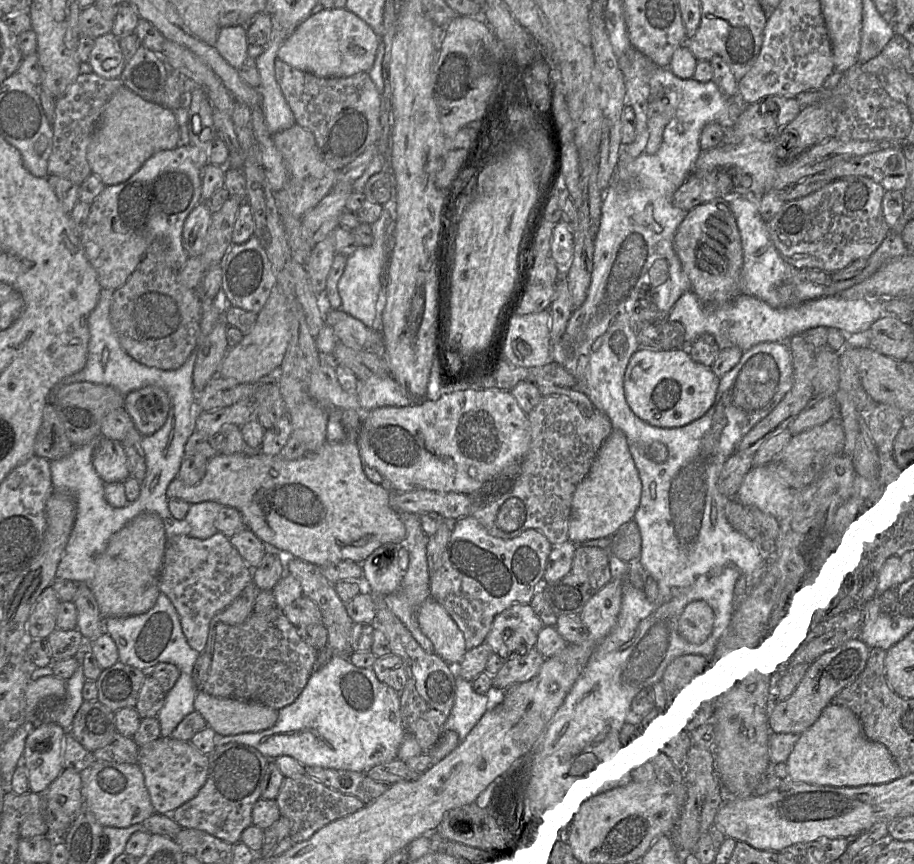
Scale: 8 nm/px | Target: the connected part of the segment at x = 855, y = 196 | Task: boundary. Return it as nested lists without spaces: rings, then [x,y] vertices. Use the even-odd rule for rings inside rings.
[[[847,176],[794,201],[785,202],[766,223],[769,236],[782,256],[797,269],[834,273],[856,260],[873,255],[888,237],[882,200],[885,189],[871,178]]]

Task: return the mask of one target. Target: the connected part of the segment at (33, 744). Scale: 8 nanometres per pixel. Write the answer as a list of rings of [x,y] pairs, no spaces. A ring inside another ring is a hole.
[[[55,723],[31,728],[22,757],[22,764],[29,770],[30,791],[42,792],[64,770],[65,735],[66,730]]]

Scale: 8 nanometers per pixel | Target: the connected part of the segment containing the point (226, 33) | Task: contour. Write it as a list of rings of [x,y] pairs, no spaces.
[[[226,26],[219,29],[215,48],[235,69],[239,69],[248,57],[248,46],[246,26]]]

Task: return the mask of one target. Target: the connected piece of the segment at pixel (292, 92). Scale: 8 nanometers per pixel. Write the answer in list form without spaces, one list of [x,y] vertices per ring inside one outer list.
[[[276,59],[276,80],[296,124],[309,130],[325,163],[340,171],[379,140],[382,127],[379,93],[367,72],[343,78],[320,78]]]

